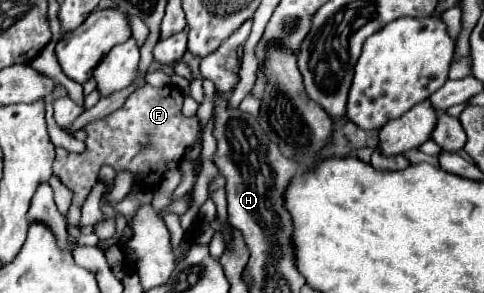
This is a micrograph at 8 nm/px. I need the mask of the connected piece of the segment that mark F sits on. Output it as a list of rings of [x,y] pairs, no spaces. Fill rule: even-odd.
[[[142,83],[134,93],[128,95],[126,103],[120,109],[84,127],[88,133],[88,139],[86,139],[88,149],[84,153],[78,155],[66,149],[56,149],[54,175],[72,193],[72,203],[66,213],[68,223],[78,225],[82,203],[90,193],[92,185],[96,183],[96,177],[102,165],[112,165],[116,171],[128,169],[136,177],[140,177],[144,183],[152,185],[166,171],[174,169],[176,163],[180,163],[188,145],[192,145],[200,137],[198,117],[184,117],[180,109],[182,109],[182,93],[178,87],[168,85],[162,89],[156,89],[148,83]],[[144,141],[150,141],[150,145],[142,147]]]

